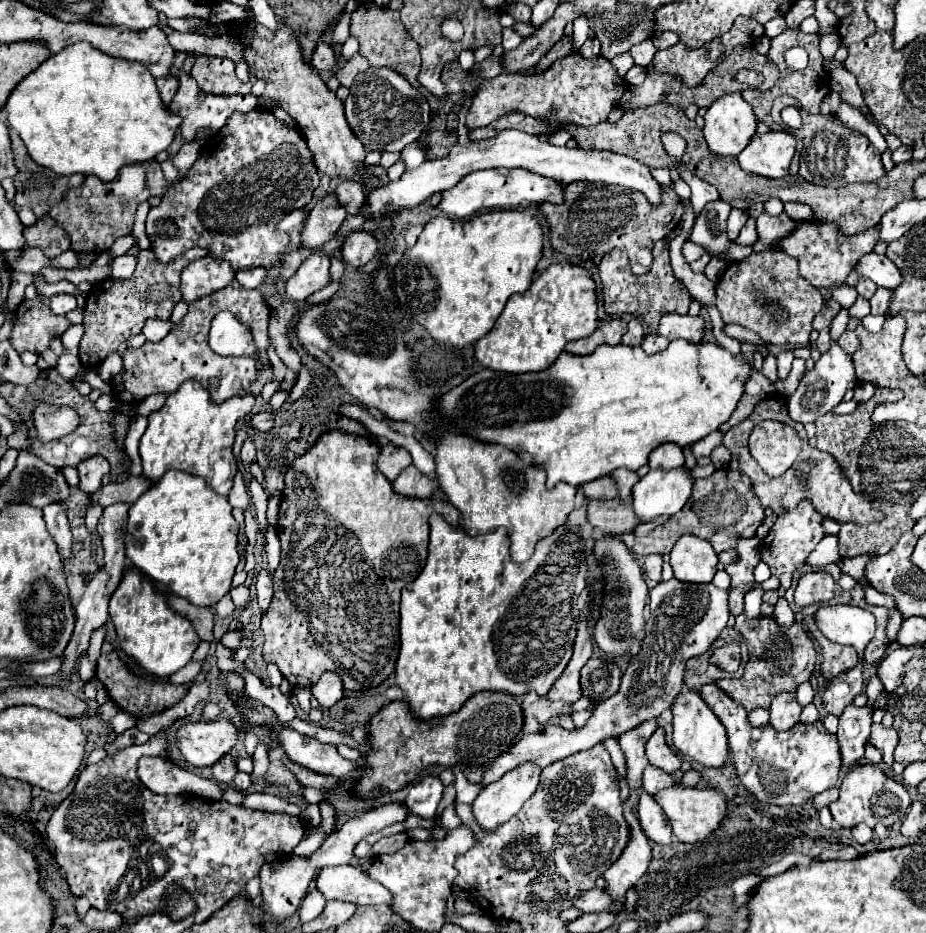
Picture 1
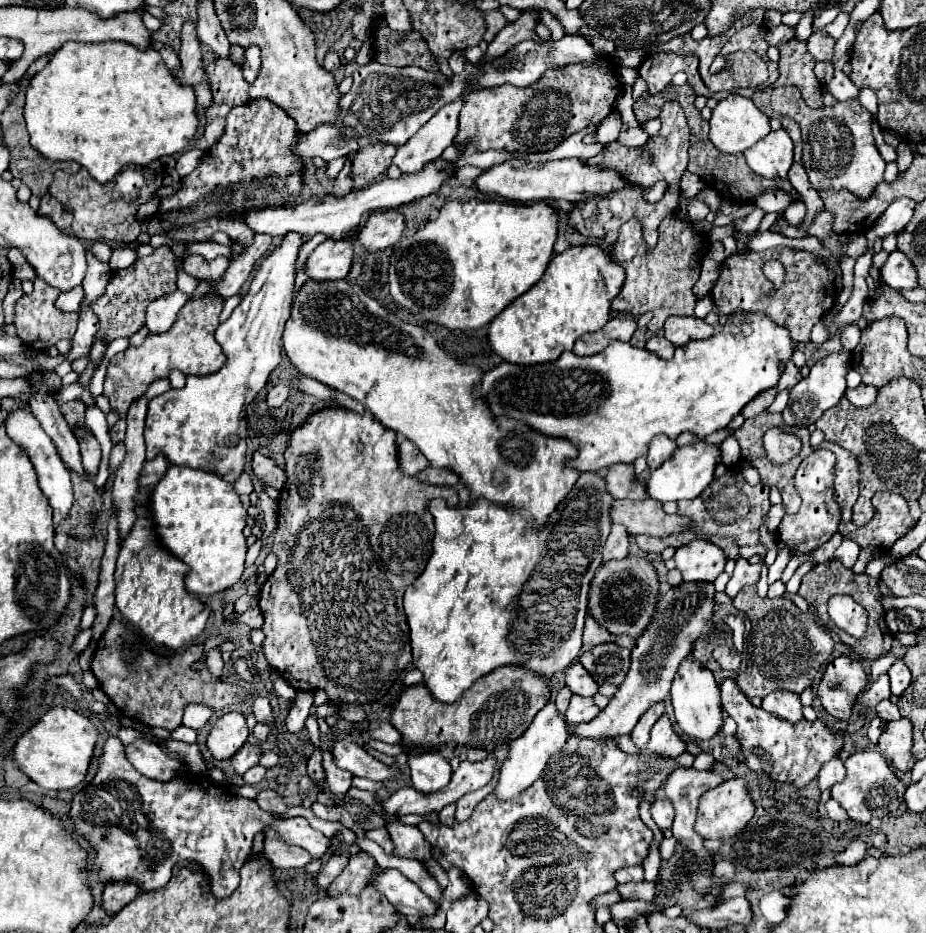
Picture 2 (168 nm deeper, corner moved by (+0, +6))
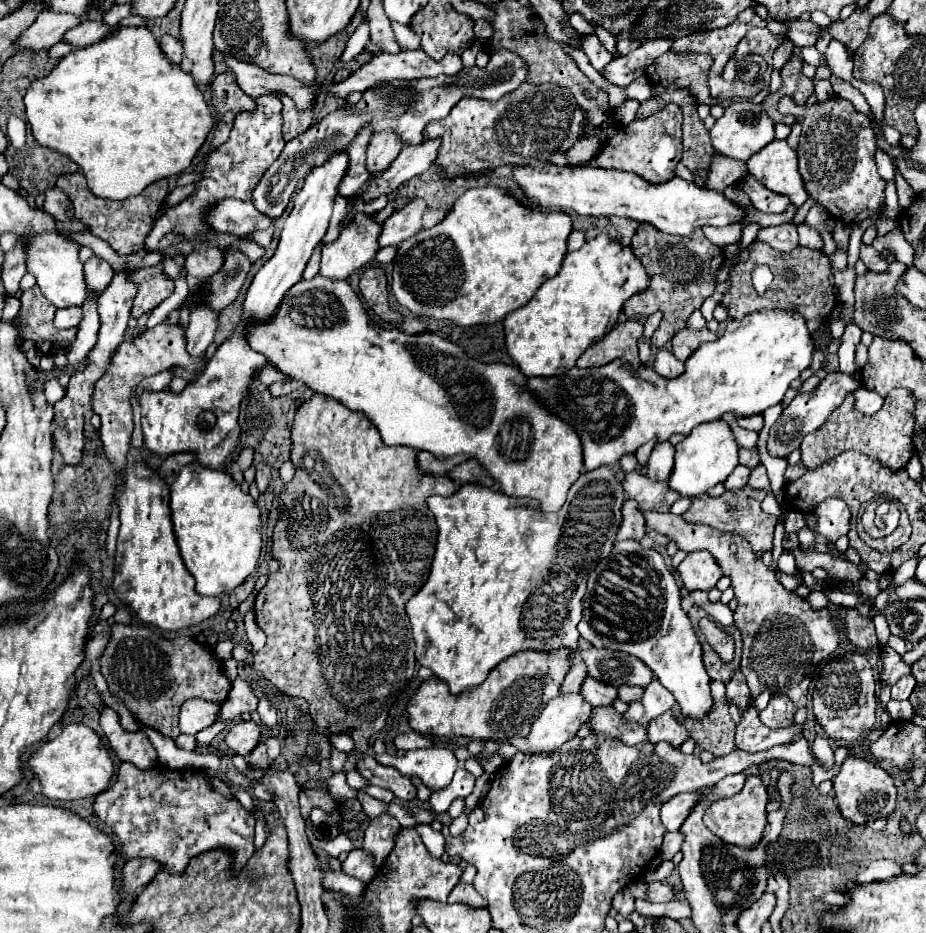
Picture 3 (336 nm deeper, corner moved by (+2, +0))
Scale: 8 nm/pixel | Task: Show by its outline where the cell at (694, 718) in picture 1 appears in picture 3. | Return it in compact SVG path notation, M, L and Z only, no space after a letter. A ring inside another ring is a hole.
M634 540L616 542L610 556L604 558L588 578L588 590L582 600L584 614L578 624L580 636L586 638L596 648L610 648L622 650L636 658L640 658L660 680L660 684L670 690L686 718L704 720L712 710L712 694L710 694L710 676L702 664L702 648L698 642L696 632L680 606L680 588L676 586L674 576L666 568L662 556L652 548L642 548ZM650 632L668 632L666 636L658 638L656 646L650 648Z

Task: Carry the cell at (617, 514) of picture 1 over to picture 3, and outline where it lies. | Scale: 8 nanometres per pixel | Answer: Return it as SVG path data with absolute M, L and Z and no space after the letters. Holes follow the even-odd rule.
M642 512L642 516L646 520L646 528L668 536L680 550L708 550L720 564L722 572L732 580L732 588L738 598L734 622L740 628L744 640L740 670L746 676L752 696L770 690L772 694L788 696L798 708L806 706L812 674L816 672L818 664L836 650L840 642L828 612L812 610L802 596L786 590L776 580L774 572L768 570L762 560L756 560L756 554L742 536L718 532L710 526L688 524L684 522L684 518L674 514Z

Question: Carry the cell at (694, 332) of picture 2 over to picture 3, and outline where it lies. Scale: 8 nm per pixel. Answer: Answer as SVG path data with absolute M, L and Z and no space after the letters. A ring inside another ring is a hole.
M684 328L680 332L676 332L676 336L672 338L672 354L678 360L686 360L700 344L704 342L712 342L716 340L716 334L710 332L708 328L702 330L694 330L694 328Z

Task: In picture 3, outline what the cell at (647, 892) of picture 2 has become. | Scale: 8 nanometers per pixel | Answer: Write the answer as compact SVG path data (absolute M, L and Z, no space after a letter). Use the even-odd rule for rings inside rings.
M652 882L652 884L648 884L648 900L650 902L674 900L674 890L666 882Z

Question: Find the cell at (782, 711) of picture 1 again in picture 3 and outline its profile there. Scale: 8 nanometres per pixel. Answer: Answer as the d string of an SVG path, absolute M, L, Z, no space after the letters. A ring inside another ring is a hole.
M774 694L766 706L766 710L760 712L760 720L768 726L768 728L786 728L794 722L794 714L796 714L796 704L792 704L792 700L788 700L788 696L780 696Z

